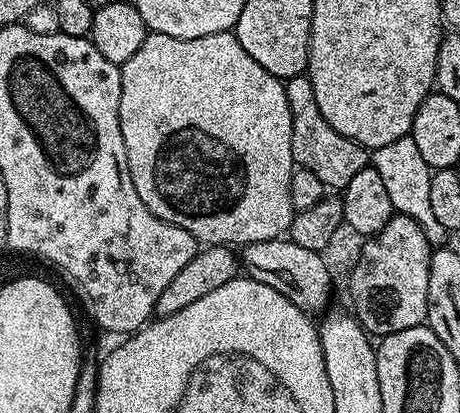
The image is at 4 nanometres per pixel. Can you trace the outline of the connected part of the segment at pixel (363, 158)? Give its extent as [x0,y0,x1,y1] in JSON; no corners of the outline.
[284,74,370,190]

